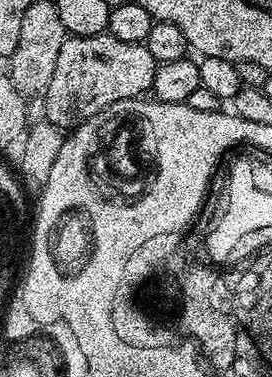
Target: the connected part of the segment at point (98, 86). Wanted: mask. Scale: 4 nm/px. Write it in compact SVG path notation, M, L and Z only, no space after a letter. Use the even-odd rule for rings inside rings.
M103 34L100 36L71 36L67 35L66 41L60 46L60 54L56 58L56 70L52 73L52 82L48 82L44 93L44 99L46 99L46 112L44 112L44 119L49 122L49 124L55 124L57 128L63 130L73 130L79 126L85 125L87 122L85 120L90 120L93 116L98 116L101 114L105 108L110 108L113 104L122 104L125 100L137 101L139 98L137 96L142 96L151 91L154 86L154 75L158 69L158 61L152 58L152 54L146 49L145 44L137 44L136 42L120 42L120 38L111 36L109 34Z

